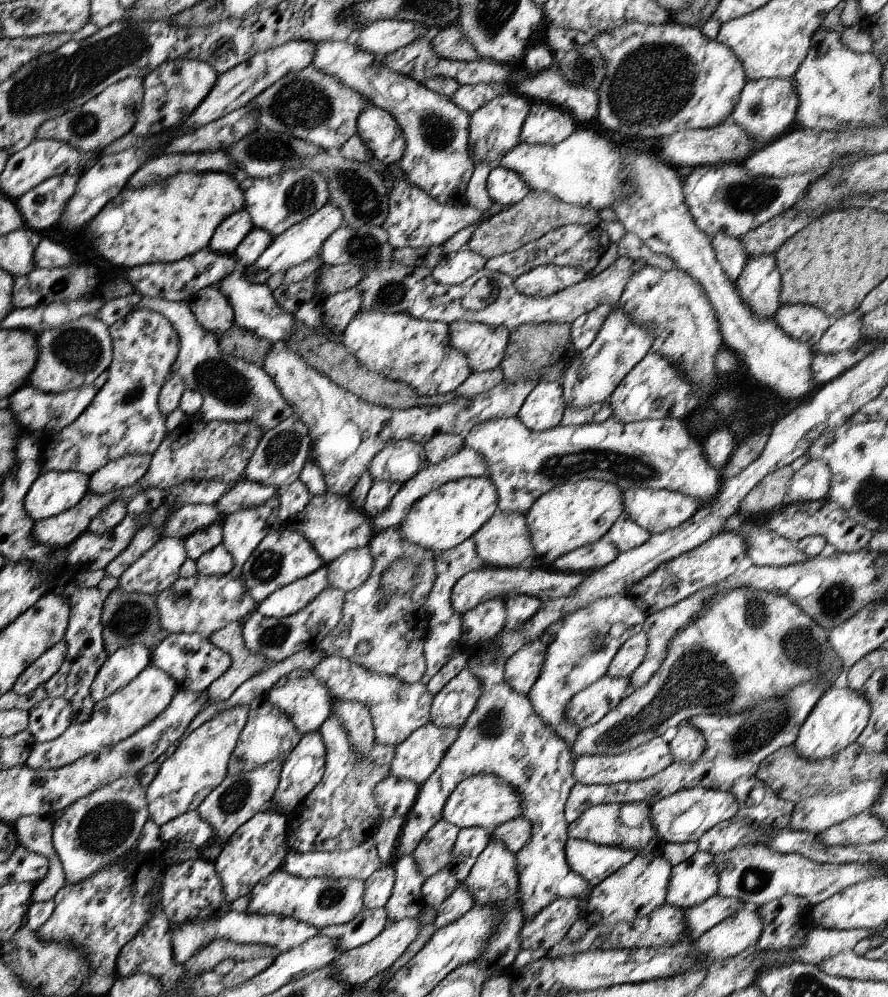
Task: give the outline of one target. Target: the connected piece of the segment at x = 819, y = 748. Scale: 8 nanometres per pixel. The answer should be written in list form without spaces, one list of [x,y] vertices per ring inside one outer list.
[[[832,687],[814,705],[795,737],[798,756],[808,760],[829,759],[850,744],[855,743],[870,718],[869,701],[854,689]]]

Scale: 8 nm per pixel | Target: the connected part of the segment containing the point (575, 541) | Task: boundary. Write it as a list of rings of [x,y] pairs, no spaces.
[[[585,478],[558,485],[544,493],[525,515],[536,557],[553,563],[581,546],[600,540],[625,512],[623,492],[617,484]]]

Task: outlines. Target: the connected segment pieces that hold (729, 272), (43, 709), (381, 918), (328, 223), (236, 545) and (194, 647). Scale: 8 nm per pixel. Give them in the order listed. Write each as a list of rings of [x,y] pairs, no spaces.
[[[718,233],[712,238],[712,246],[722,270],[733,284],[736,285],[739,276],[747,265],[747,254],[741,240]]]
[[[47,698],[28,711],[27,729],[36,743],[58,738],[73,722],[73,706],[65,698]]]
[[[385,908],[376,910],[362,909],[352,920],[339,925],[332,925],[320,929],[319,932],[339,940],[343,952],[369,943],[382,930],[389,926],[389,918]]]
[[[328,202],[318,212],[307,216],[277,237],[273,237],[272,244],[262,252],[260,258],[253,265],[243,270],[243,273],[256,283],[266,283],[274,273],[288,270],[309,258],[320,256],[322,245],[342,225],[345,225],[345,222],[341,208]]]
[[[276,495],[257,507],[243,508],[222,518],[221,543],[233,556],[234,568],[229,572],[233,577],[241,576],[243,564],[267,534],[281,530],[278,511],[279,496]]]
[[[170,633],[152,649],[151,664],[167,672],[177,682],[179,690],[202,692],[231,668],[232,659],[203,634]]]

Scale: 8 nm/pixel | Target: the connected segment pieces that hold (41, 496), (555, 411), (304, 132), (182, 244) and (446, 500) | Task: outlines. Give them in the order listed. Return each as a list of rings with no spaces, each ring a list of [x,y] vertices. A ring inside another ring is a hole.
[[[44,471],[25,496],[25,509],[34,521],[56,516],[86,496],[90,477],[80,471]]]
[[[542,381],[526,397],[517,417],[531,431],[545,431],[561,424],[566,410],[559,381]]]
[[[314,65],[307,66],[303,71],[297,73],[290,73],[287,76],[283,76],[280,80],[277,80],[274,84],[271,84],[266,90],[263,90],[254,100],[250,101],[249,104],[252,105],[254,102],[255,108],[258,113],[258,124],[264,125],[268,130],[290,135],[295,139],[302,139],[308,141],[310,144],[314,146],[331,150],[331,151],[339,151],[343,144],[350,138],[350,136],[354,136],[357,134],[357,118],[358,115],[361,114],[363,108],[368,104],[368,101],[361,95],[358,94],[354,89],[346,86],[338,77],[326,74],[325,72],[319,71]]]
[[[226,171],[183,172],[139,189],[124,189],[83,228],[80,237],[90,250],[118,270],[150,263],[173,263],[209,246],[216,228],[231,214],[244,208],[240,180]]]
[[[489,476],[466,477],[444,484],[424,495],[403,520],[403,538],[435,553],[445,551],[480,530],[498,509],[496,485]]]

